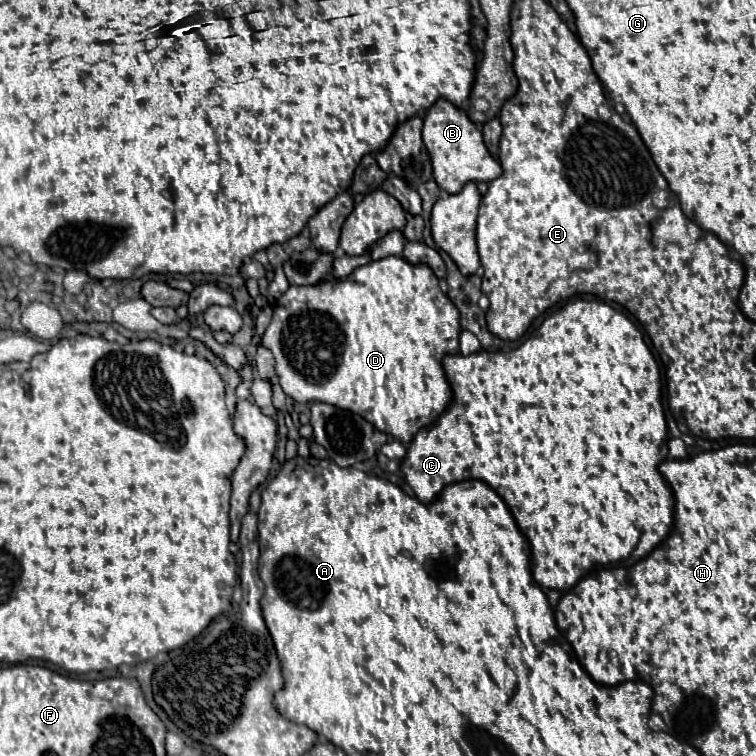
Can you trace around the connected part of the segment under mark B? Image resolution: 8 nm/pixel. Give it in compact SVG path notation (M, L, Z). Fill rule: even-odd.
M438 99L428 109L424 117L422 139L432 159L434 179L448 193L458 193L466 181L486 181L488 183L494 177L502 175L502 167L486 149L478 125L468 117L464 109L452 105L446 99Z

